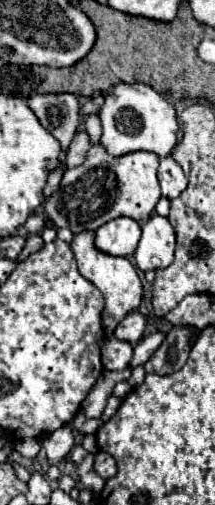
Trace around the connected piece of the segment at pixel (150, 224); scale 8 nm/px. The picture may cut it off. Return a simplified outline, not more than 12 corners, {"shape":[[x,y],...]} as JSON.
{"shape":[[152,215],[134,253],[140,271],[174,259],[174,229]]}

